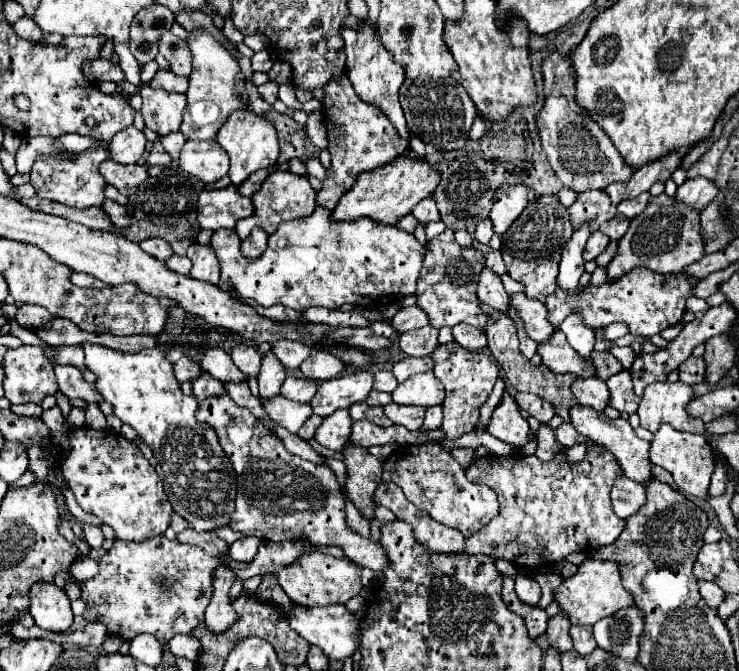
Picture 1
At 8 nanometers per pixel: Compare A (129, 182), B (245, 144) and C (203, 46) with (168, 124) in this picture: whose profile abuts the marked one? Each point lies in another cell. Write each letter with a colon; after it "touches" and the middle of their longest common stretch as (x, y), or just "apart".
A: apart
B: apart
C: touches (183, 111)

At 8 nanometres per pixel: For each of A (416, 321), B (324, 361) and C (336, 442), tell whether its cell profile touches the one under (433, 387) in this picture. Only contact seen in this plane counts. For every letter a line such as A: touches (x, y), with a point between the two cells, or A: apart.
A: apart
B: apart
C: apart

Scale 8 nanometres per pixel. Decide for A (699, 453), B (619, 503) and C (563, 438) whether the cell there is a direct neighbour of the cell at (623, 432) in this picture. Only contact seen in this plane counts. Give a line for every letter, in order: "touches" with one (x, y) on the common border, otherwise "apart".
A: touches (648, 453)
B: touches (632, 479)
C: touches (577, 431)

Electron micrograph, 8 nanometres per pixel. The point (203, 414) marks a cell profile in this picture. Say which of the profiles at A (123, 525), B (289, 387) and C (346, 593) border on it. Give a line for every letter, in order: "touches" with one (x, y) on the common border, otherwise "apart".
A: apart
B: apart
C: touches (353, 561)

